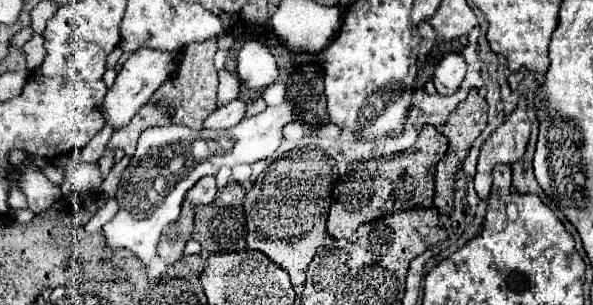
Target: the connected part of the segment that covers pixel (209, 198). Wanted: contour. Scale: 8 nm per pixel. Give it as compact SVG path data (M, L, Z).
M205 176L205 178L201 178L201 180L187 192L187 200L189 200L193 206L209 204L209 202L213 202L215 194L217 194L215 178L213 178L213 176Z

